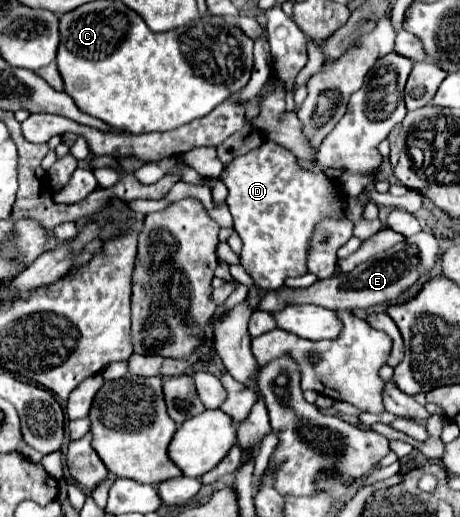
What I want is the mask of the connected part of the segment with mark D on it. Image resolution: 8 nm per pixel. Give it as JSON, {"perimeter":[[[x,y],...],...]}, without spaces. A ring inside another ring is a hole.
{"perimeter":[[[266,139],[254,151],[248,151],[246,155],[228,163],[220,179],[228,187],[226,203],[234,217],[234,231],[240,235],[244,243],[244,249],[240,253],[242,267],[250,273],[254,283],[264,291],[280,289],[284,287],[286,279],[306,275],[306,251],[310,249],[310,239],[314,237],[316,223],[322,223],[322,219],[326,217],[330,219],[346,217],[346,211],[344,211],[346,195],[342,193],[338,181],[330,179],[322,171],[314,173],[314,171],[304,169],[298,163],[298,157],[290,149],[270,139]]]}

